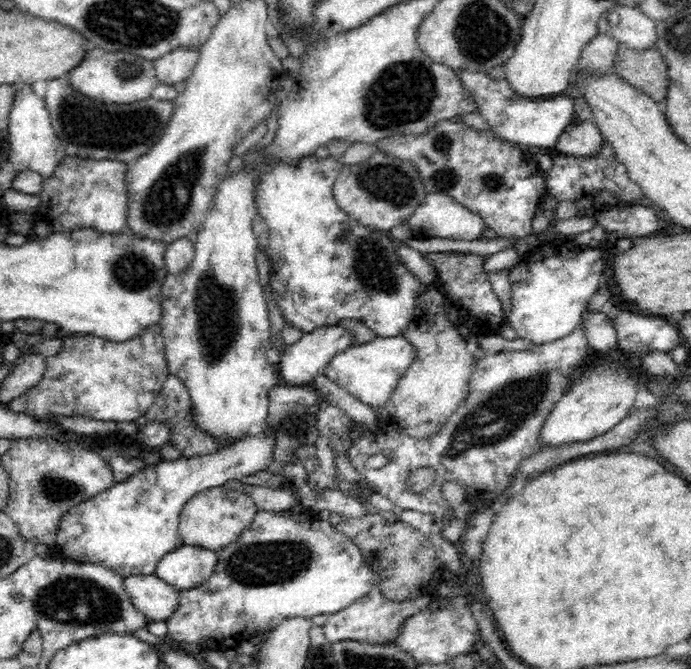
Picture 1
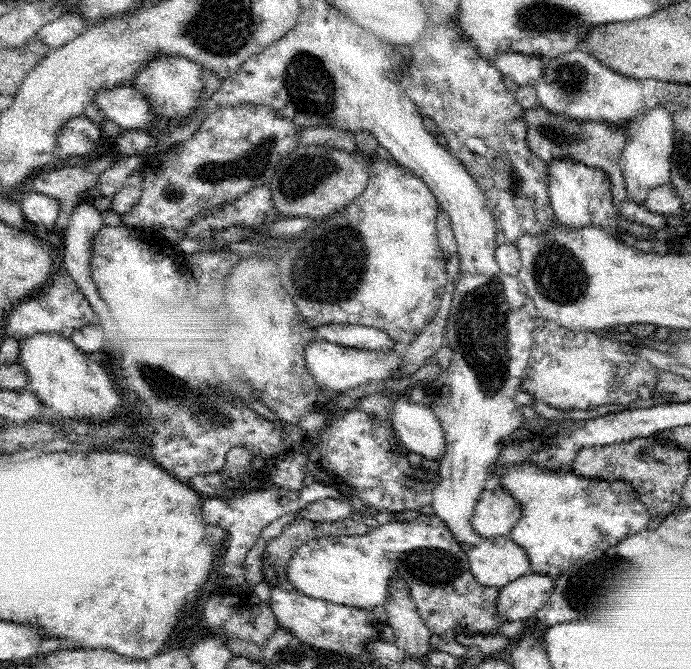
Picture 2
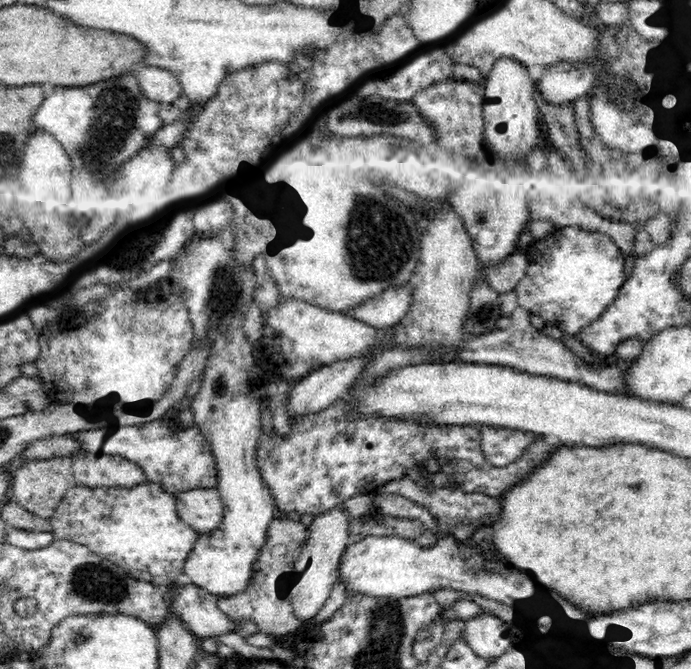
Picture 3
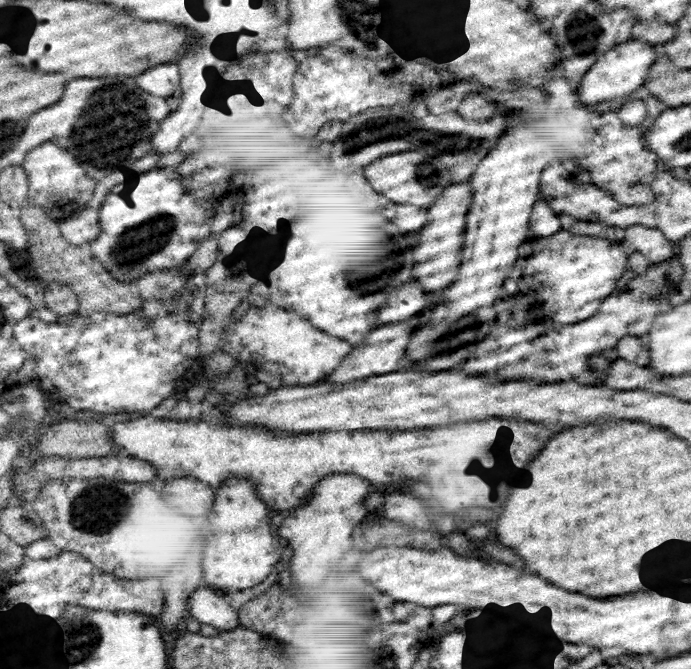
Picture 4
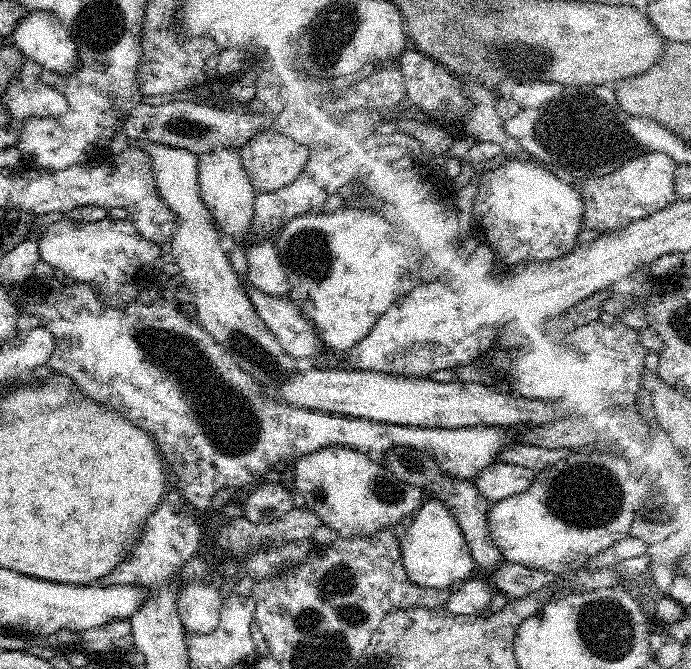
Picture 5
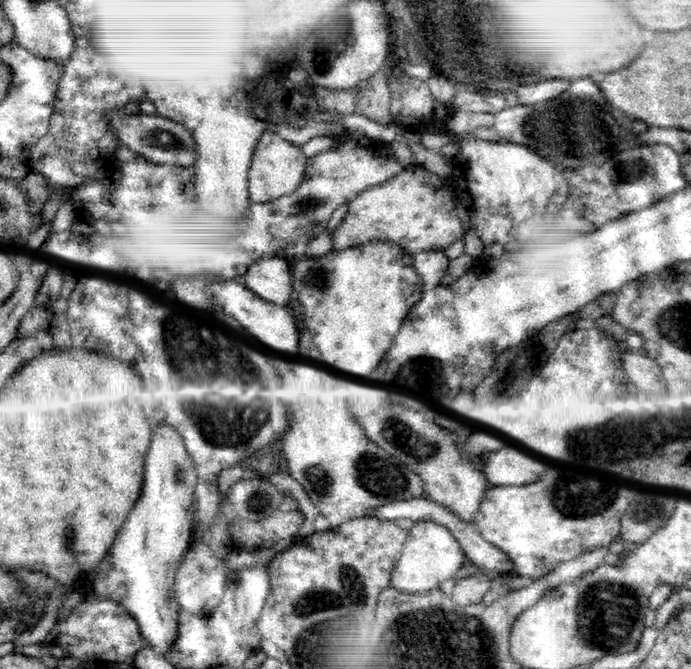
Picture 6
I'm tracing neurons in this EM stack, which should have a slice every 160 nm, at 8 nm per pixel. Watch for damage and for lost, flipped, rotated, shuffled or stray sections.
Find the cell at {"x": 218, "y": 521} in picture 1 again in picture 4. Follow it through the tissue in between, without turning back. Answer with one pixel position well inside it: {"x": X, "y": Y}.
{"x": 186, "y": 495}

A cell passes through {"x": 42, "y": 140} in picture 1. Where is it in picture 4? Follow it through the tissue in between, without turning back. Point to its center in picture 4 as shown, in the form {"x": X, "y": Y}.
{"x": 57, "y": 183}

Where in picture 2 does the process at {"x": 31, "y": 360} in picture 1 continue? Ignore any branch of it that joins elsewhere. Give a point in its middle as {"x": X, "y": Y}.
{"x": 674, "y": 389}

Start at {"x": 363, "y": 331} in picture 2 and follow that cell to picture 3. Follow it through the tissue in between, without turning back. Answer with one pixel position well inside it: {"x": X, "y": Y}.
{"x": 389, "y": 308}

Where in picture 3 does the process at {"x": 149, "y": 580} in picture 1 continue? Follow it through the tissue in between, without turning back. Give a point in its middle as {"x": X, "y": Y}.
{"x": 199, "y": 610}

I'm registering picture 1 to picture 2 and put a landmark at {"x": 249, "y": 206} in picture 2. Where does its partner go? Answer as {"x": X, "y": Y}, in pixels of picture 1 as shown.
{"x": 450, "y": 209}

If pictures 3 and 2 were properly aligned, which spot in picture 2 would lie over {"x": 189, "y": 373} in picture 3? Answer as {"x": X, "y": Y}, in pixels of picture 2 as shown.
{"x": 514, "y": 384}

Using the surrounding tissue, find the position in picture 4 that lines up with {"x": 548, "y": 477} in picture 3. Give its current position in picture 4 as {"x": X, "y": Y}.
{"x": 543, "y": 477}

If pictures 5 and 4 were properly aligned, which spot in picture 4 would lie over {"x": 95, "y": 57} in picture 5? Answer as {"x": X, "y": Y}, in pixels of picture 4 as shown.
{"x": 589, "y": 64}

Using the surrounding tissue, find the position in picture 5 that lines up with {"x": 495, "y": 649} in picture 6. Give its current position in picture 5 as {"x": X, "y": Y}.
{"x": 494, "y": 652}

